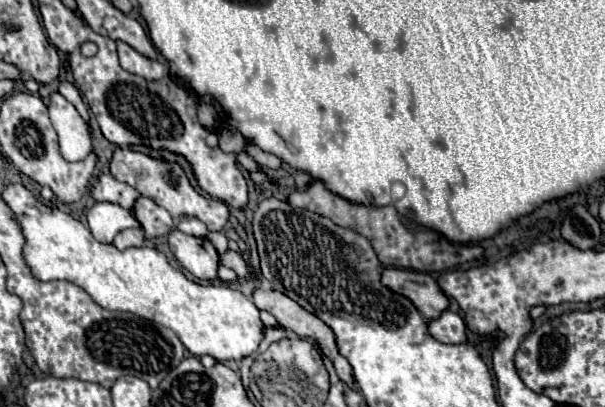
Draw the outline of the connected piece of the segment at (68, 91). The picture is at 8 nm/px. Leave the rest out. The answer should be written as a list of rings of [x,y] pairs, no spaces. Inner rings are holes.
[[[63,83],[63,85],[59,85],[59,93],[71,103],[71,105],[75,105],[75,109],[79,111],[79,115],[89,123],[89,109],[87,109],[87,105],[83,103],[83,99],[81,99],[81,93],[77,91],[77,87],[75,85],[71,85],[71,83]]]

